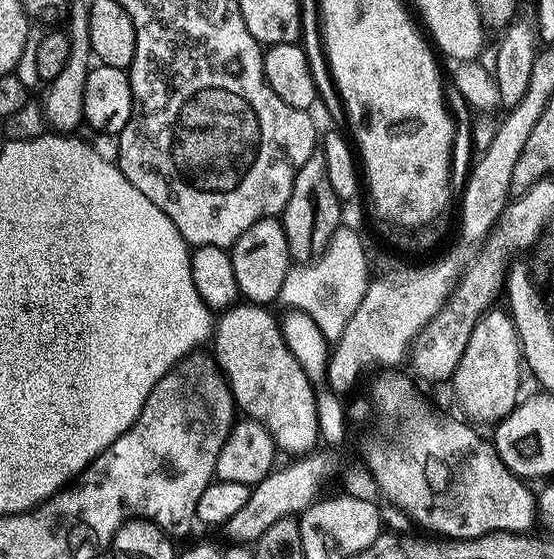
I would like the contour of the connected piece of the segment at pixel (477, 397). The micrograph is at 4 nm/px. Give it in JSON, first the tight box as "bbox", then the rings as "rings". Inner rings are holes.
{"bbox":[450,309,522,425],"rings":[[[504,309],[496,310],[488,310],[478,321],[478,325],[474,325],[474,333],[470,333],[466,353],[462,353],[462,361],[458,361],[458,369],[450,380],[452,391],[456,394],[456,403],[460,406],[459,414],[473,425],[500,423],[522,398],[520,338],[511,314]]]}

